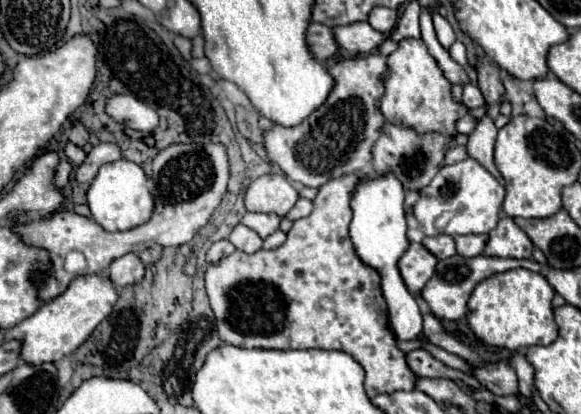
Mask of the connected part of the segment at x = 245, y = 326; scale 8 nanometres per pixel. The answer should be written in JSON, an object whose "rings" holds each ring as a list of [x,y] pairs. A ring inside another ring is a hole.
{"rings":[[[356,172],[326,182],[314,198],[312,214],[294,222],[292,230],[288,232],[288,240],[280,248],[258,250],[254,254],[236,250],[234,254],[222,258],[218,264],[210,264],[206,270],[206,292],[216,314],[218,334],[226,344],[234,344],[240,348],[276,350],[342,350],[364,368],[364,388],[368,398],[374,398],[378,394],[392,394],[398,390],[416,390],[418,376],[406,364],[406,354],[396,346],[396,336],[388,324],[388,306],[380,290],[378,272],[360,262],[348,236],[348,224],[352,218],[350,198],[354,188],[364,178],[364,172]],[[322,300],[334,300],[334,304],[326,306]]]}

